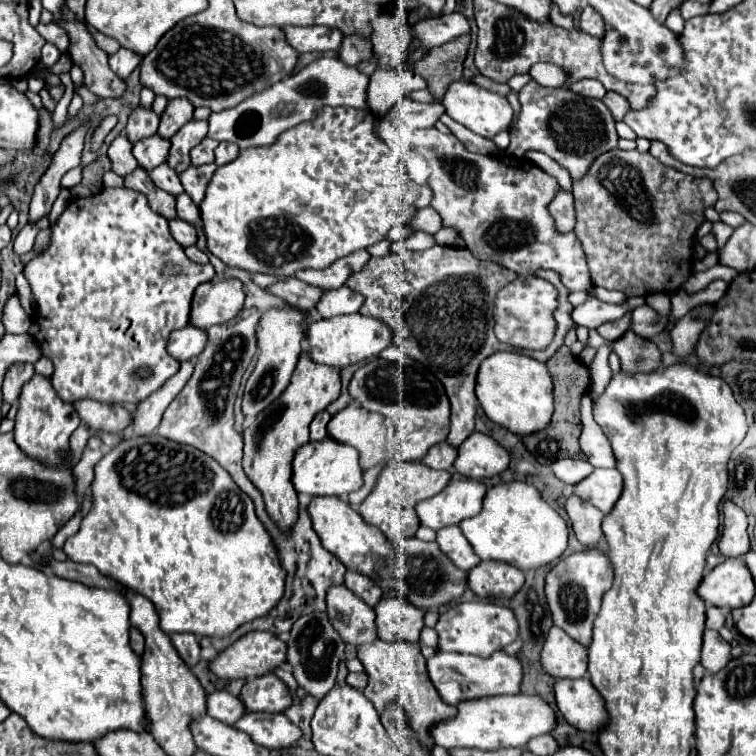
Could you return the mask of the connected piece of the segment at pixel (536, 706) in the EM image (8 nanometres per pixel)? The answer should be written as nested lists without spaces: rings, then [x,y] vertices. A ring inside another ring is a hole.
[[[487,696],[477,700],[463,700],[457,704],[457,716],[435,722],[429,728],[429,736],[435,744],[443,748],[467,746],[479,750],[497,750],[497,748],[525,748],[525,744],[539,736],[549,734],[555,728],[555,712],[547,702],[537,696]]]

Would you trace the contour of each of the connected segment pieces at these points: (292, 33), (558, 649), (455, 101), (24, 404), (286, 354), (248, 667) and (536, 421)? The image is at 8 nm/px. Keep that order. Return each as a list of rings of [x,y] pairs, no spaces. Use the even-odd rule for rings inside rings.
[[[283,26],[285,40],[297,52],[339,50],[343,32],[329,26]]]
[[[553,626],[541,652],[541,664],[555,678],[583,678],[587,676],[587,646]]]
[[[457,80],[451,82],[447,88],[447,94],[443,96],[441,104],[445,106],[445,112],[459,124],[463,124],[465,128],[469,128],[471,132],[485,136],[485,138],[493,138],[497,132],[507,130],[511,120],[513,120],[513,108],[509,106],[505,96],[499,96],[495,92],[489,92],[473,82],[467,80]]]
[[[35,374],[31,382],[23,388],[23,394],[19,398],[19,414],[15,418],[15,442],[17,446],[33,460],[43,462],[45,466],[59,466],[61,464],[61,454],[69,450],[69,436],[73,430],[79,426],[79,416],[75,414],[73,406],[63,402],[57,392],[51,386],[51,380]]]
[[[281,306],[281,308],[271,308],[261,314],[259,326],[257,326],[257,348],[259,348],[259,358],[253,374],[247,380],[245,394],[243,394],[243,414],[245,416],[257,416],[261,410],[265,410],[279,394],[287,388],[291,374],[297,366],[299,354],[301,354],[301,340],[303,340],[303,316],[305,310],[293,310],[291,306]]]
[[[247,632],[237,638],[231,646],[221,650],[211,662],[209,670],[223,678],[255,678],[273,672],[287,658],[285,642],[281,642],[271,632]],[[245,674],[245,676],[229,676]]]
[[[499,352],[507,356],[489,356],[477,372],[477,398],[489,420],[503,428],[527,436],[543,430],[553,414],[553,382],[547,366],[531,356],[515,352]]]

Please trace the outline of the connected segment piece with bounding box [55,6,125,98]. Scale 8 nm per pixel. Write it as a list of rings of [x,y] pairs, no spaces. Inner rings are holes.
[[[67,6],[61,8],[61,20],[55,22],[69,36],[69,54],[73,64],[83,70],[83,84],[87,86],[87,90],[91,90],[99,98],[123,96],[125,82],[117,78],[117,74],[111,74],[107,54],[97,48],[87,26],[77,20],[77,16]]]

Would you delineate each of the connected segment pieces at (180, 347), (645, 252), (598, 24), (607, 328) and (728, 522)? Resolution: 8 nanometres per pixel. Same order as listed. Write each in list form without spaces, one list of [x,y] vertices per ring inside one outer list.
[[[185,326],[183,330],[175,330],[171,334],[167,342],[167,352],[177,362],[185,362],[185,360],[193,360],[195,356],[199,356],[205,344],[207,344],[207,334],[203,330]]]
[[[613,148],[599,156],[591,170],[579,182],[573,182],[577,226],[575,234],[587,256],[591,282],[607,290],[619,290],[627,296],[647,296],[653,292],[673,294],[691,274],[693,236],[705,220],[703,210],[715,204],[715,188],[709,178],[695,178],[671,166],[661,164],[649,152],[623,152]]]
[[[585,6],[583,12],[581,12],[581,22],[579,22],[579,28],[595,38],[601,38],[603,36],[603,20],[599,18],[599,12],[591,6]]]
[[[629,314],[623,316],[621,320],[615,320],[615,322],[609,322],[609,324],[601,324],[601,326],[597,328],[597,332],[599,332],[605,340],[615,342],[617,338],[621,338],[621,336],[627,332],[627,322],[631,322],[631,316],[629,316]]]
[[[731,500],[723,504],[723,534],[719,538],[719,550],[725,558],[739,558],[749,550],[747,516]]]

